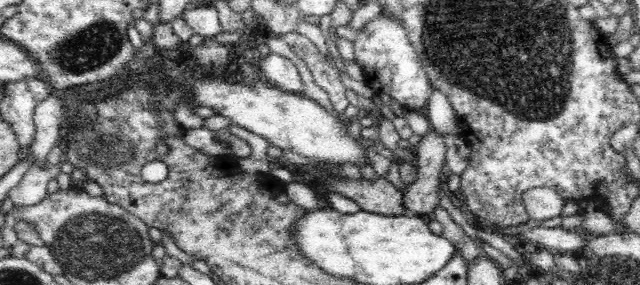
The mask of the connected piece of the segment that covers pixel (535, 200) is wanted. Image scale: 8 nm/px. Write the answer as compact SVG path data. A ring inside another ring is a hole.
M547 187L526 190L523 202L529 218L540 221L560 216L565 205L558 193Z

